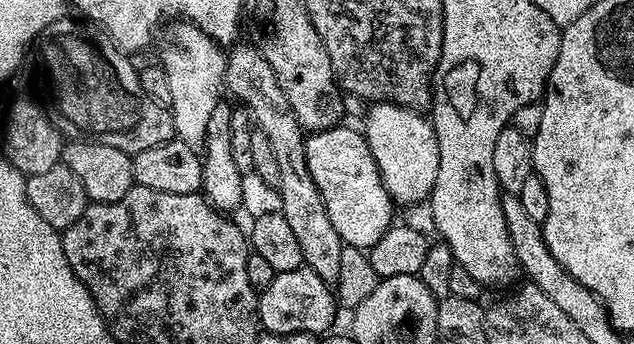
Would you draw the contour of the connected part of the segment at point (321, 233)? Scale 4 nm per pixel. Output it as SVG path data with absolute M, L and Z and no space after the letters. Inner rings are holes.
M243 41L237 42L227 52L226 58L228 64L224 70L224 86L227 94L232 94L240 102L237 104L246 108L248 114L252 117L255 130L266 133L266 138L270 140L270 146L274 148L274 157L278 157L278 173L280 174L278 190L281 195L279 212L286 217L286 222L290 225L294 238L297 239L298 246L302 249L303 266L308 267L314 273L318 273L318 277L324 283L334 285L338 281L338 264L342 257L342 249L346 244L335 232L334 225L330 222L330 215L326 213L326 205L318 193L318 185L314 185L314 179L310 177L308 172L306 153L304 152L306 132L300 126L298 117L294 117L294 109L290 109L290 101L286 97L286 93L282 93L282 89L278 85L278 77L274 77L274 69L270 69L270 61L266 61L266 57L262 57L262 53L255 45L248 41L245 41L245 43Z

